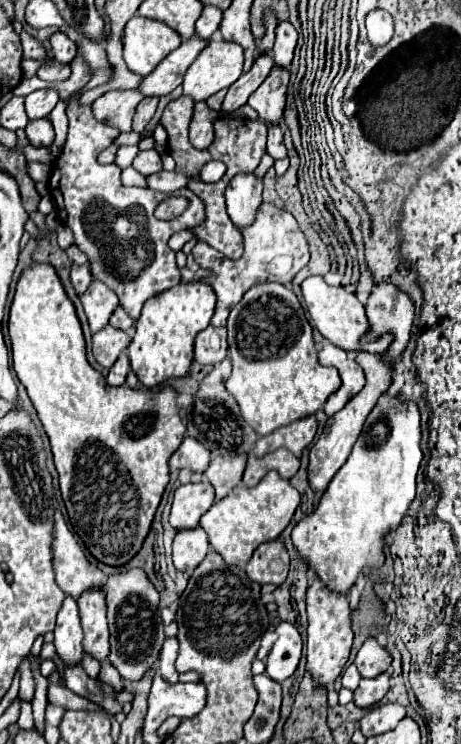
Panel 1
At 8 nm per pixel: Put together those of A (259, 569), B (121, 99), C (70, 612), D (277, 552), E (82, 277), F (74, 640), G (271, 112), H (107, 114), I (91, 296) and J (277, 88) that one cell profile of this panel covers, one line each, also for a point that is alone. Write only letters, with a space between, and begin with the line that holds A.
A D
B H
C F
E
G J
I

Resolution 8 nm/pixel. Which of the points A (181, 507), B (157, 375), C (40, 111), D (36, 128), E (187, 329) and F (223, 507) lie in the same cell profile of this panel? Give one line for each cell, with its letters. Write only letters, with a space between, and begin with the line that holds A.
A
B E
C
D
F

